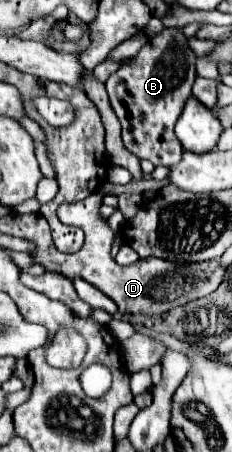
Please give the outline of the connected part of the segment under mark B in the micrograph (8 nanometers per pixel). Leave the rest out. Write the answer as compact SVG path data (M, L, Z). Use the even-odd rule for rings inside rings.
M164 28L160 34L152 36L142 46L142 50L132 58L132 62L122 64L122 68L106 80L110 104L112 104L116 116L122 124L124 146L132 154L136 154L138 158L150 160L154 166L178 164L184 150L182 150L182 144L178 142L178 138L174 134L174 124L176 124L178 116L182 114L186 100L190 98L194 78L196 78L196 54L192 52L188 38L184 36L184 32L180 28Z

